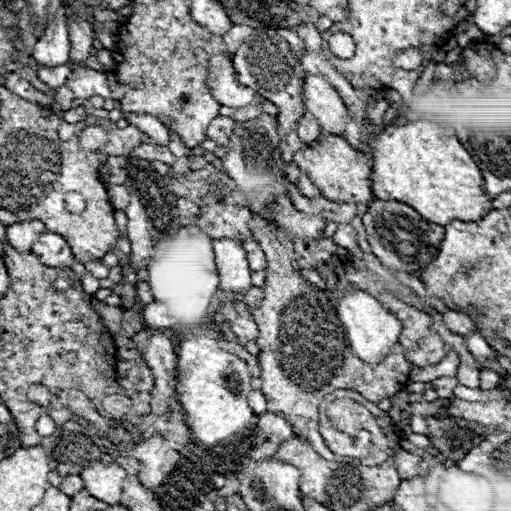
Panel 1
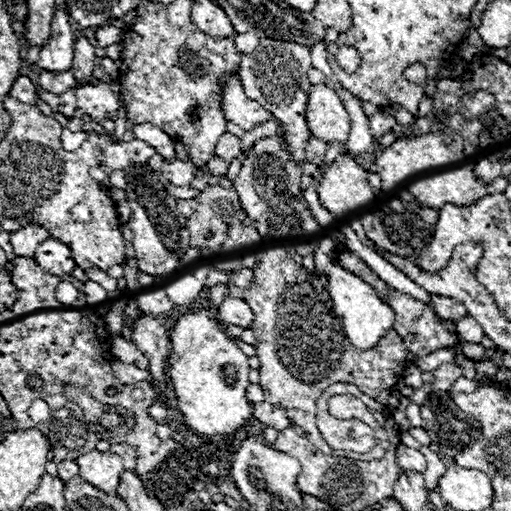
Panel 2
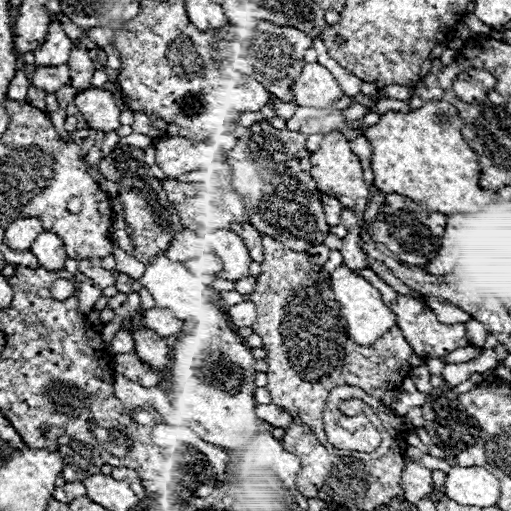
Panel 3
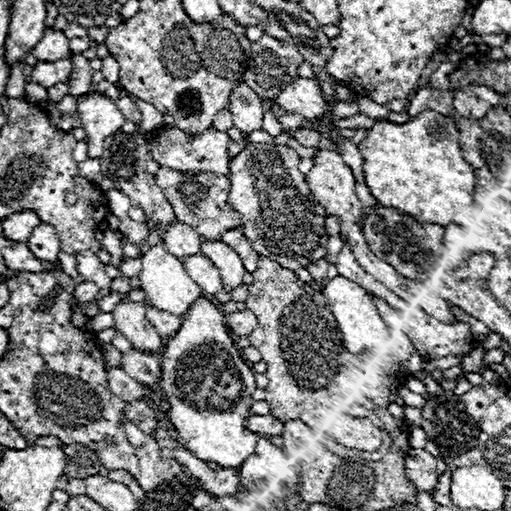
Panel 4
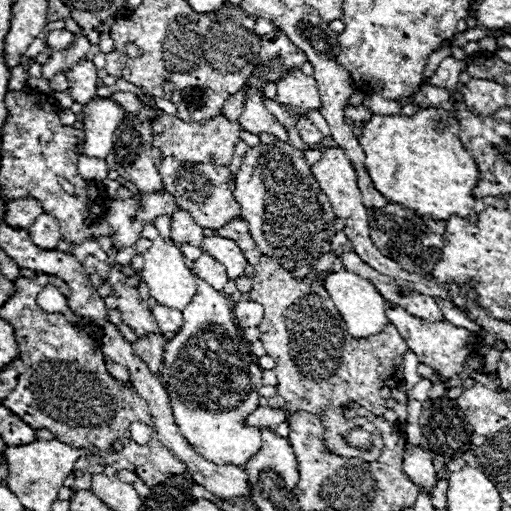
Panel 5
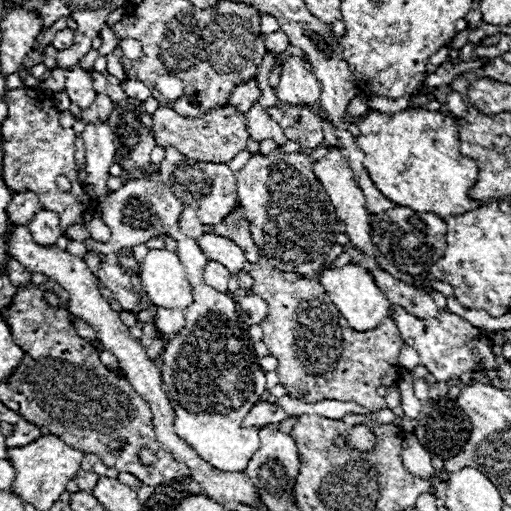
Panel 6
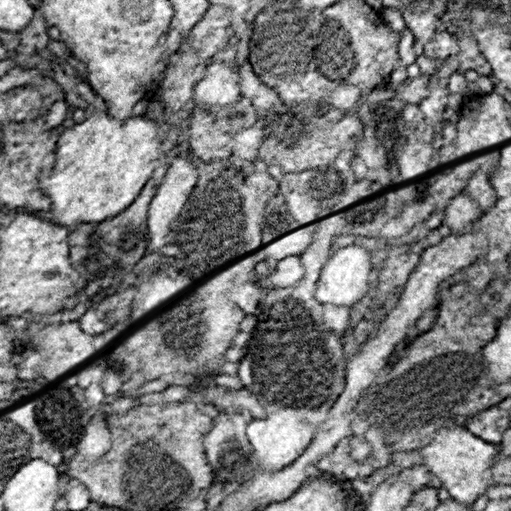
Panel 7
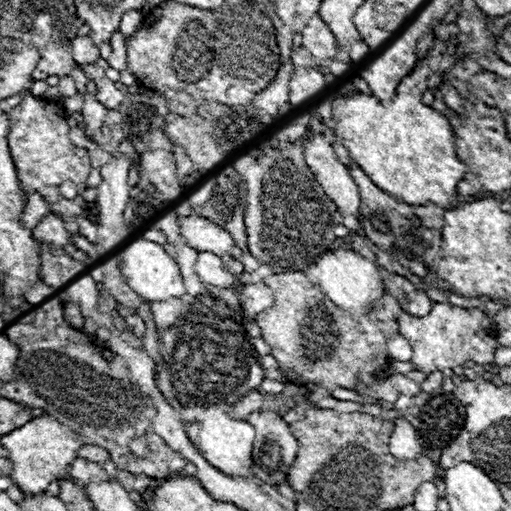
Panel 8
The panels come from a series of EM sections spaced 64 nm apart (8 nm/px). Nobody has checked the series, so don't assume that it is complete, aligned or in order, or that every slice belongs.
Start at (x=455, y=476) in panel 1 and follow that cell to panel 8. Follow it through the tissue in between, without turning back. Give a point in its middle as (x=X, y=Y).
(x=475, y=499)

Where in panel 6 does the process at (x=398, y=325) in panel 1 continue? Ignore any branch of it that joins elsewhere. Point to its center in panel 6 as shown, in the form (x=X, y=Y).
(x=354, y=293)

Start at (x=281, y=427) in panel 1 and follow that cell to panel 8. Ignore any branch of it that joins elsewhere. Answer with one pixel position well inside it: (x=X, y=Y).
(x=250, y=403)

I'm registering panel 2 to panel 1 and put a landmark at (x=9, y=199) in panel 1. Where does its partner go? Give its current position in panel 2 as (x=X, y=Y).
(x=13, y=208)

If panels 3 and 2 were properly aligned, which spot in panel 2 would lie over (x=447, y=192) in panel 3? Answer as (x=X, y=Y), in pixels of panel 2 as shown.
(x=439, y=182)

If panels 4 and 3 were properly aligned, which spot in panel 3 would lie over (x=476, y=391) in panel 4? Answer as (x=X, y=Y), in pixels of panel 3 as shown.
(x=473, y=389)

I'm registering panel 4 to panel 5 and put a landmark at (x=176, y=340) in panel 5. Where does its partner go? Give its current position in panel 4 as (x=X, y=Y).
(x=172, y=345)

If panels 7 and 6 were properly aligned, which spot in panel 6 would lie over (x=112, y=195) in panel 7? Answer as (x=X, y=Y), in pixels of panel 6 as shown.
(x=403, y=186)

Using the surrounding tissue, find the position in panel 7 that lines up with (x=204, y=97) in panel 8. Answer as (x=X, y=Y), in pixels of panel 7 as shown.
(x=323, y=94)

